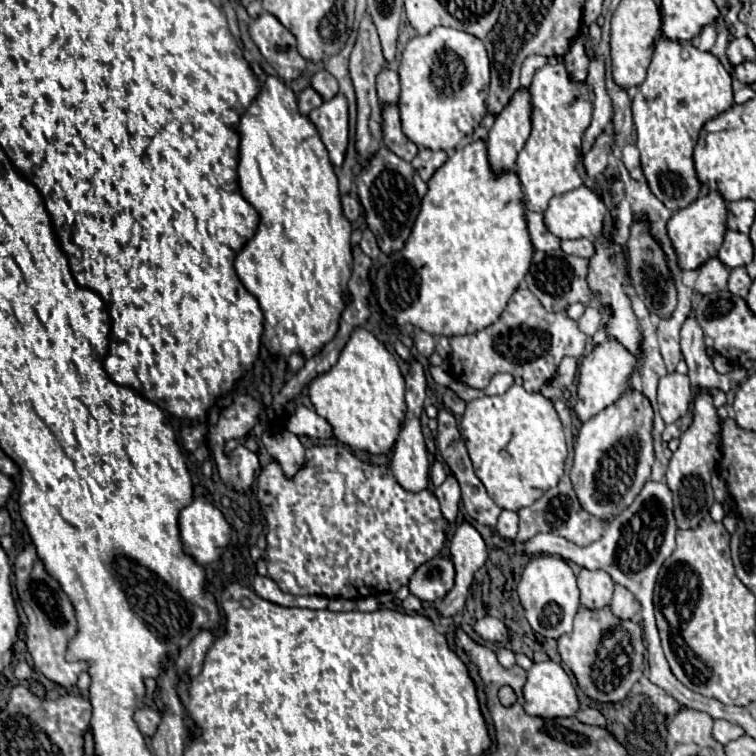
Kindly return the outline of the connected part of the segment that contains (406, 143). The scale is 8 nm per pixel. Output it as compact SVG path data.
M395 104L383 110L383 140L391 152L395 152L399 158L407 162L411 162L417 156L417 146L401 130L399 108Z

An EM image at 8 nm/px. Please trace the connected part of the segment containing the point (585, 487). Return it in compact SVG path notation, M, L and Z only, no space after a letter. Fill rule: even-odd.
M631 388L621 394L613 406L607 406L593 418L581 424L577 440L575 440L575 462L571 468L571 482L573 490L581 502L581 506L601 518L601 520L613 520L617 514L621 514L641 492L645 480L651 478L651 466L655 462L653 456L653 436L649 436L649 430L653 430L653 408L651 402L643 396L643 392Z

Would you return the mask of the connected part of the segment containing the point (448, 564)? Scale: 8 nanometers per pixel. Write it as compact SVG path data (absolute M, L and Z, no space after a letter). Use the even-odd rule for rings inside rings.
M437 556L415 570L409 582L409 590L419 600L435 602L437 598L443 598L453 588L453 578L455 578L453 562L449 558Z

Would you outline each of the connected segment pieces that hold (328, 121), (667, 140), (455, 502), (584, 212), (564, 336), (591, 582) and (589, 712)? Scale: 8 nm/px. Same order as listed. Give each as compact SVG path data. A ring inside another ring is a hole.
M337 94L333 100L323 102L319 108L311 110L309 120L315 124L325 148L329 150L331 162L341 166L349 144L349 112L345 96Z
M661 38L657 42L647 78L633 98L633 122L637 128L637 148L641 152L641 168L645 172L651 192L667 208L681 210L699 198L703 186L695 174L693 148L697 144L699 132L705 126L705 122L709 122L717 114L729 110L731 106L733 106L731 76L711 52L701 52L691 44L683 48L679 42L667 42L665 38Z
M449 474L445 478L445 482L435 490L435 496L441 504L441 510L443 510L443 516L447 522L453 522L455 516L457 516L457 510L459 510L459 498L461 498L461 492L459 492L459 482L453 474Z
M579 186L553 196L545 210L547 228L561 240L595 238L603 230L607 206L595 188Z
M517 288L495 324L475 334L451 336L449 342L453 348L449 362L455 380L483 390L495 374L507 372L519 376L527 392L539 392L557 374L563 356L583 356L587 336L565 312L547 312L529 288Z
M581 570L577 576L577 584L581 590L581 604L585 608L603 608L611 602L615 582L605 574L605 570Z
M583 708L583 710L579 710L577 712L577 718L583 724L591 724L591 726L605 726L607 724L605 716L599 710L595 710L595 708Z

